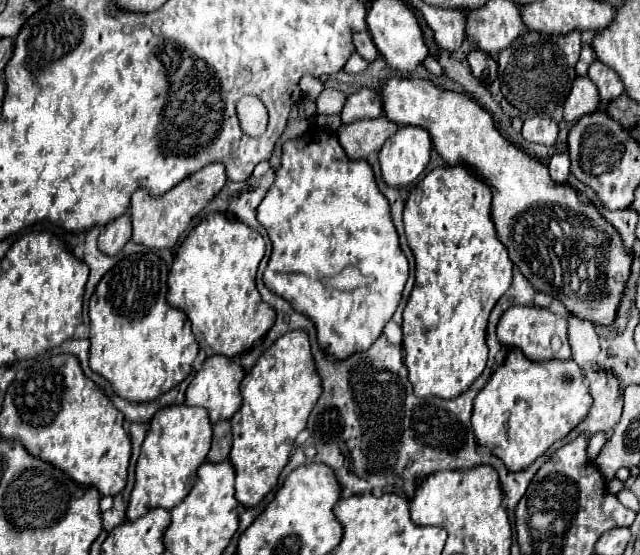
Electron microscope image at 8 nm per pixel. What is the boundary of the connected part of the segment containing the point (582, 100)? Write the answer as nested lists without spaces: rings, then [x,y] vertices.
[[[577,76],[573,88],[565,100],[565,120],[573,122],[585,114],[595,112],[599,106],[597,86],[587,76]]]

